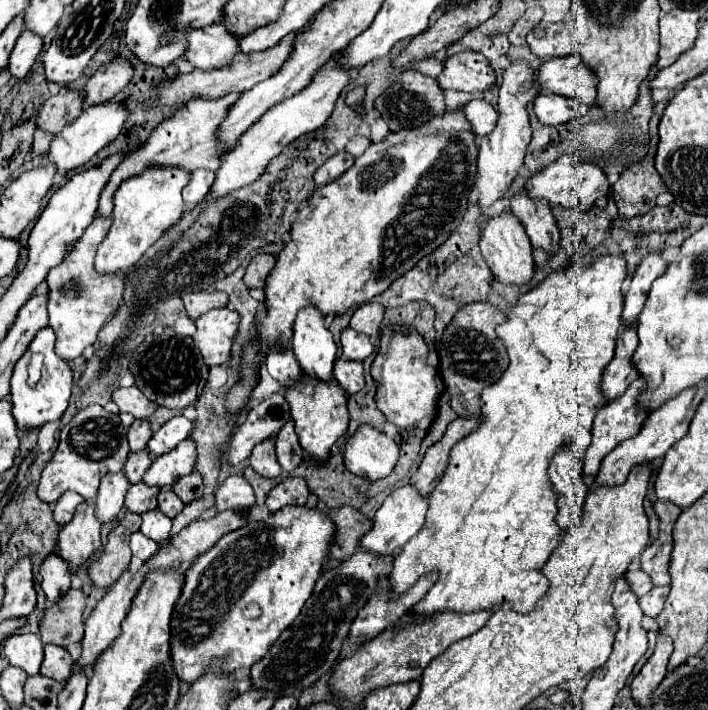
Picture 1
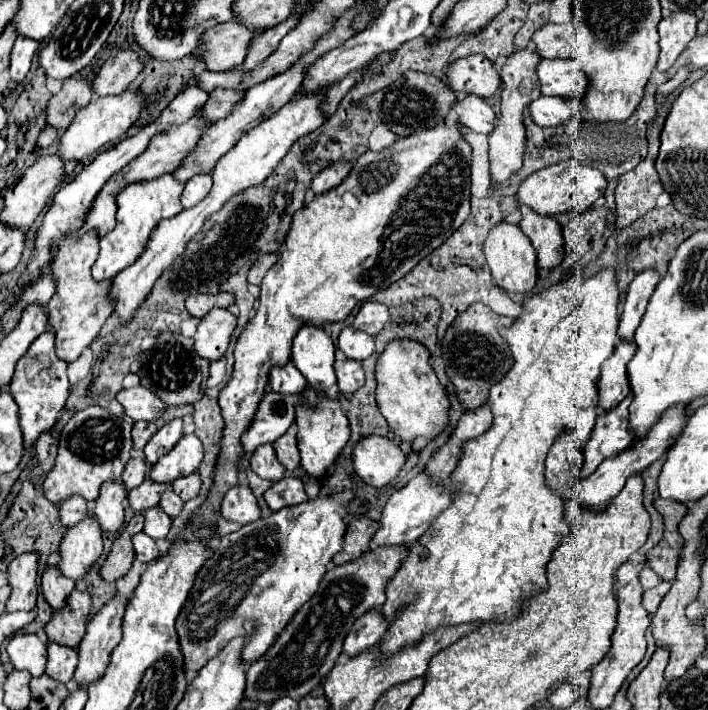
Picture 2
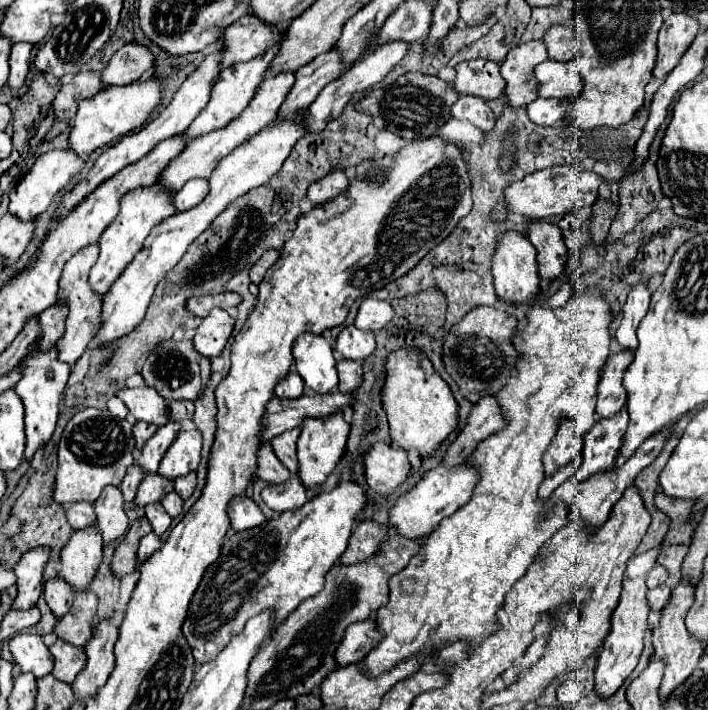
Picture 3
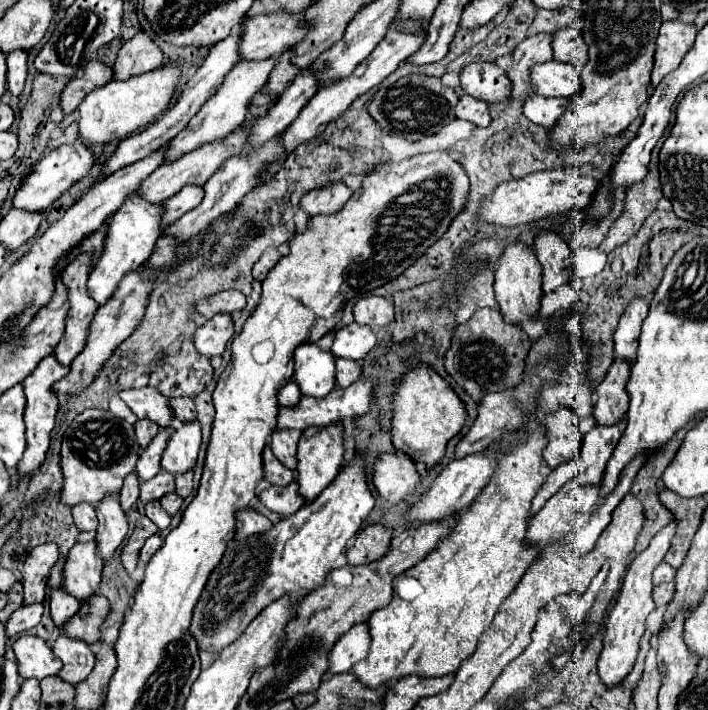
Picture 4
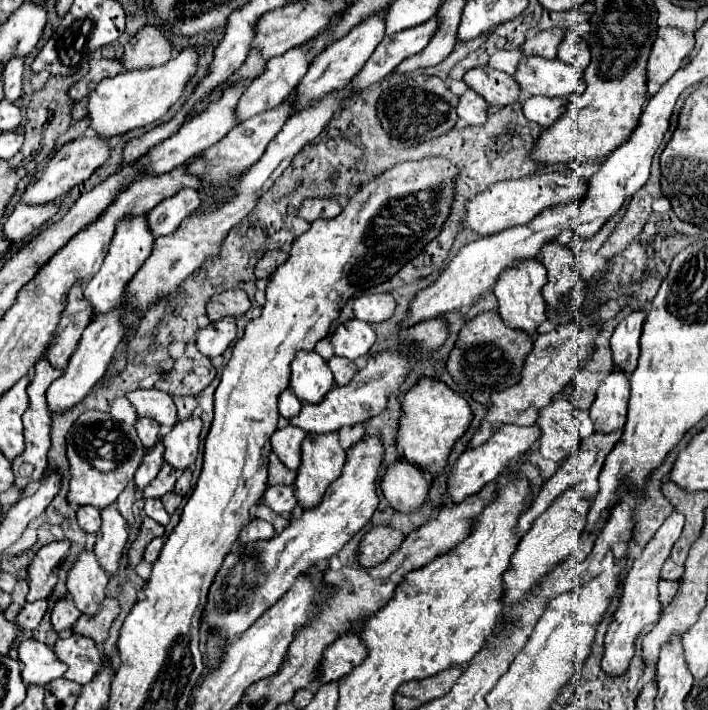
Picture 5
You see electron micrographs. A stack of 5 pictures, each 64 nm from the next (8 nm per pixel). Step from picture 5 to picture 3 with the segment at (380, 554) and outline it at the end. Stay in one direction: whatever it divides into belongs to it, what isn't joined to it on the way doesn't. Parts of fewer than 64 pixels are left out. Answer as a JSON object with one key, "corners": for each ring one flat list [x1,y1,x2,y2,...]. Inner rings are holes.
{"corners":[[362,520,356,524,346,552,340,556,340,564,358,564,368,560,380,544,386,540,386,526,380,526,374,520]]}

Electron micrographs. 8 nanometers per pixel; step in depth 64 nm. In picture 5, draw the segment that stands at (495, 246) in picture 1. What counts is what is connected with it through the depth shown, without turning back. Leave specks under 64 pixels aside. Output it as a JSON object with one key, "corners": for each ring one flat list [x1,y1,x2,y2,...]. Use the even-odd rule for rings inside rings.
{"corners":[[524,260,524,264,516,264,516,268,510,268,500,276,496,282,494,294,498,298,498,312,506,326,520,328,524,332,534,330,540,322,546,320,546,300,542,298,542,286,546,284,546,268,538,260]]}

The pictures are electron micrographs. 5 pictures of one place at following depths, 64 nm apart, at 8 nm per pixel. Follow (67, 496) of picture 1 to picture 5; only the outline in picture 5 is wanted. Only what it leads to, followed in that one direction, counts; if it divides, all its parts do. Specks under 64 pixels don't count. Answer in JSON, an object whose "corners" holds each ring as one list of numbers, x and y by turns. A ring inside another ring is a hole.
{"corners":[[80,506,76,512,78,524,84,532,98,532,100,530,100,510,94,506]]}

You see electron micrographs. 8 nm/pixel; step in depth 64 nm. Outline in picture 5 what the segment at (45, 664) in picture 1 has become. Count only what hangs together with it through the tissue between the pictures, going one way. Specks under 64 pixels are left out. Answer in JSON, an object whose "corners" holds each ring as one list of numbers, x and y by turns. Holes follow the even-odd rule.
{"corners":[[80,634,58,638,54,644,54,652,68,666,64,678,76,684,88,684,106,660,104,652,100,652,94,642]]}

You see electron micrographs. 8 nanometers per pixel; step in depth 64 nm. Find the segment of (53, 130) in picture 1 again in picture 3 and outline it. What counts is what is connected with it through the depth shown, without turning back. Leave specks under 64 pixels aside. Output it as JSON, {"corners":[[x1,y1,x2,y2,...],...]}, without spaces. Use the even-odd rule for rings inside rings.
{"corners":[[80,72,72,80,66,80,52,102,52,108,56,112,56,120,72,122,72,118,76,116,78,102,84,98,92,98,100,90,102,90,100,74]]}

